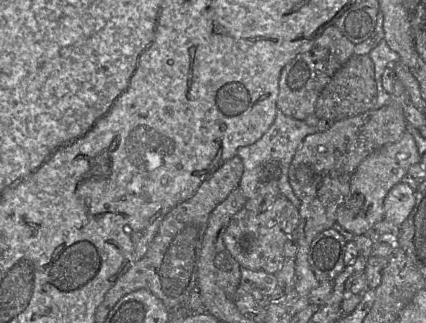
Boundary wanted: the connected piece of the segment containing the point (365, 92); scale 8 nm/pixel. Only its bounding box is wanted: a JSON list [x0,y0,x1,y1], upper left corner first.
[315,55,377,121]

